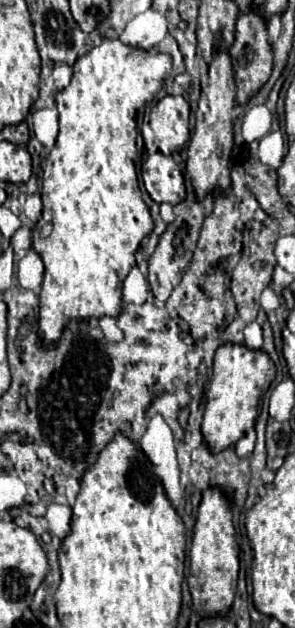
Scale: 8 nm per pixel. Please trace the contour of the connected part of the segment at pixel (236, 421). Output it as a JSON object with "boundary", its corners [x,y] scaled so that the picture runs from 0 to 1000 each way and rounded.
{"boundary":[[[759,548],[732,557],[719,602],[698,627],[698,653],[685,691],[719,720],[746,720],[807,704],[834,688],[834,675],[868,675],[888,627],[929,605],[929,576],[895,557],[847,557],[827,548]]]}

